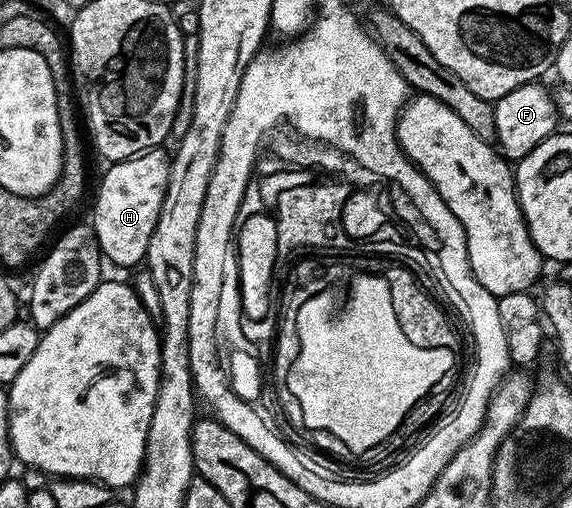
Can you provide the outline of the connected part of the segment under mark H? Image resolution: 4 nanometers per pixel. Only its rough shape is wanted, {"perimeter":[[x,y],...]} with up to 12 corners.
{"perimeter":[[164,149],[113,162],[90,226],[100,254],[145,262],[172,168]]}

